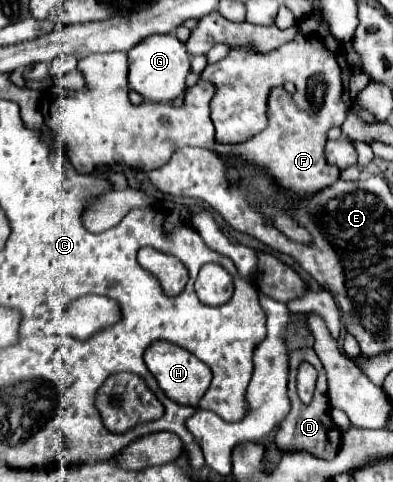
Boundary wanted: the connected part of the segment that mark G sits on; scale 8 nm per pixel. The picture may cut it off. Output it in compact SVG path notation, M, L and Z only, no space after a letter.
M156 34L142 40L132 52L128 52L128 80L132 90L142 98L154 102L172 102L184 92L184 80L190 72L190 58L186 46L174 34Z

